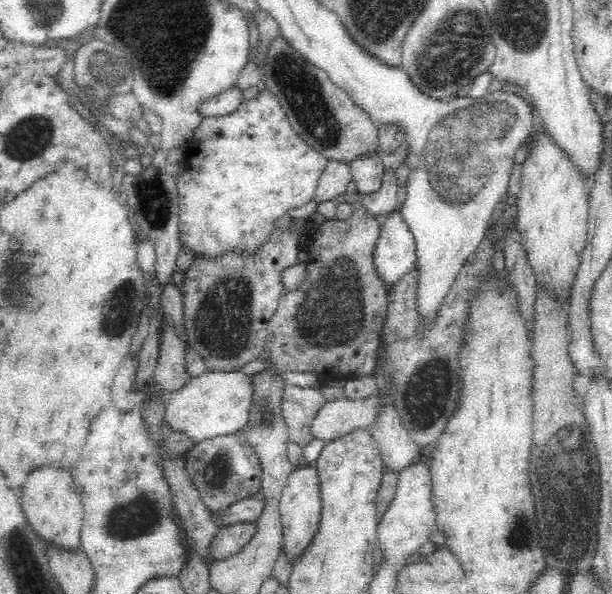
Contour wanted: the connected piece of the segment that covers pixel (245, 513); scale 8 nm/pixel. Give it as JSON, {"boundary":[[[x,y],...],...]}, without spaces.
{"boundary":[[[262,489],[259,492],[249,496],[249,498],[239,499],[219,517],[212,515],[214,521],[221,527],[235,524],[235,522],[247,522],[247,520],[256,520],[261,516],[266,498]]]}

